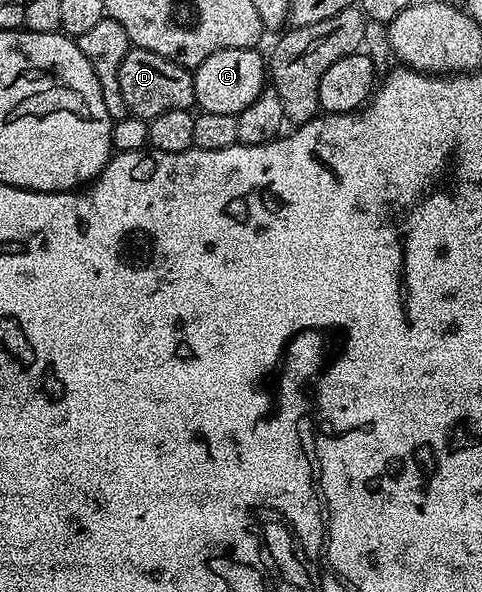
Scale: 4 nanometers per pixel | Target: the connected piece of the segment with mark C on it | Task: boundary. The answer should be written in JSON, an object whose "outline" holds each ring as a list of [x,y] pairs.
{"outline":[[[224,49],[207,55],[203,63],[192,70],[195,105],[202,113],[236,115],[251,107],[267,87],[267,61],[252,49]]]}

